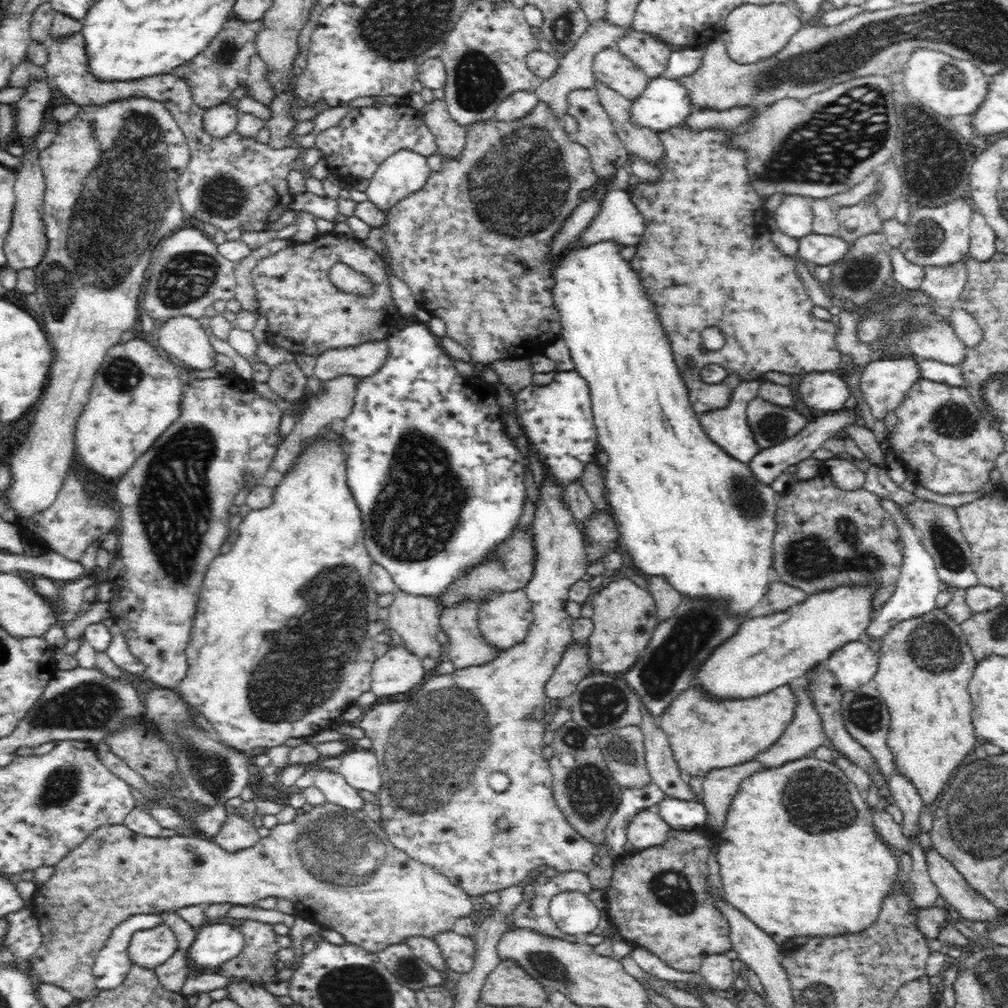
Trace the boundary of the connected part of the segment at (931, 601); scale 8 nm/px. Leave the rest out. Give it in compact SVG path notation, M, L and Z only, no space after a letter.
M878 497L878 499L882 502L882 508L884 508L888 514L894 516L905 547L903 550L903 565L894 592L892 596L888 597L888 600L886 600L882 608L874 612L872 624L870 624L868 630L865 631L863 642L866 642L866 644L870 644L869 640L880 641L881 636L898 621L920 617L931 612L931 610L935 608L936 596L940 594L940 590L942 590L940 586L942 586L943 583L942 580L940 580L940 575L938 574L933 558L924 548L915 528L908 522L908 518L904 516L901 504L887 497Z

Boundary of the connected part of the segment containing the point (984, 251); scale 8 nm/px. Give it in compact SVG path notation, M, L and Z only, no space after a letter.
M974 211L971 218L969 255L981 262L987 262L996 252L995 230L988 225L986 217Z

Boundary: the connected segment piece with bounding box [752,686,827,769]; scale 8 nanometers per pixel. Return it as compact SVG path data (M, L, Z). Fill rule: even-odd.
M805 686L792 689L799 702L795 720L777 742L768 746L768 750L752 758L764 769L779 768L783 764L804 758L820 746L826 745L824 728L814 705L805 694Z

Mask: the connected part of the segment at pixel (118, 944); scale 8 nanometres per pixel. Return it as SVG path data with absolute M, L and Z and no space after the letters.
M138 914L124 920L112 930L106 946L98 952L93 971L96 975L96 987L99 991L112 990L120 986L133 965L127 955L131 936L140 930L150 930L164 923L160 915Z

